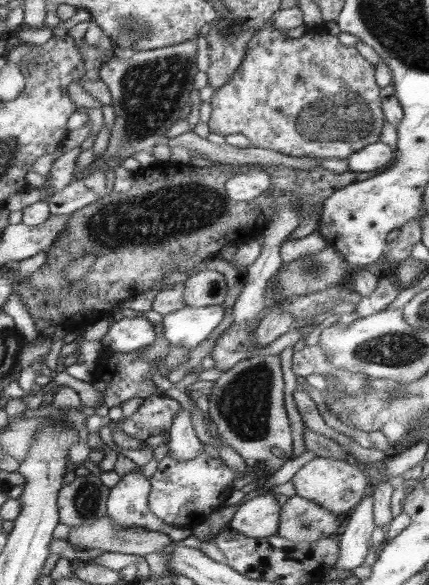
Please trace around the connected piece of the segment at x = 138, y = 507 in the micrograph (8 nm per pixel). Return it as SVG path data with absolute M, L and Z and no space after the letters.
M132 472L123 477L110 489L108 515L123 528L137 526L151 531L160 531L172 537L173 542L181 542L192 535L189 527L177 527L165 523L149 509L148 495L151 491L150 479L142 472Z

